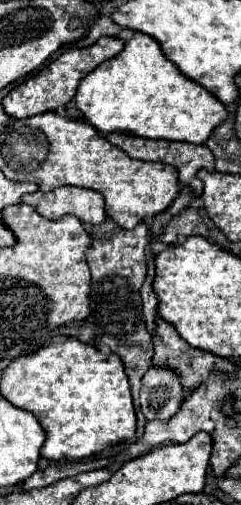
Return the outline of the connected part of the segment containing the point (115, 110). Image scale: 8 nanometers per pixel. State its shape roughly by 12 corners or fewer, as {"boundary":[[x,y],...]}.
{"boundary":[[135,33],[77,109],[101,133],[205,143],[225,105]]}

